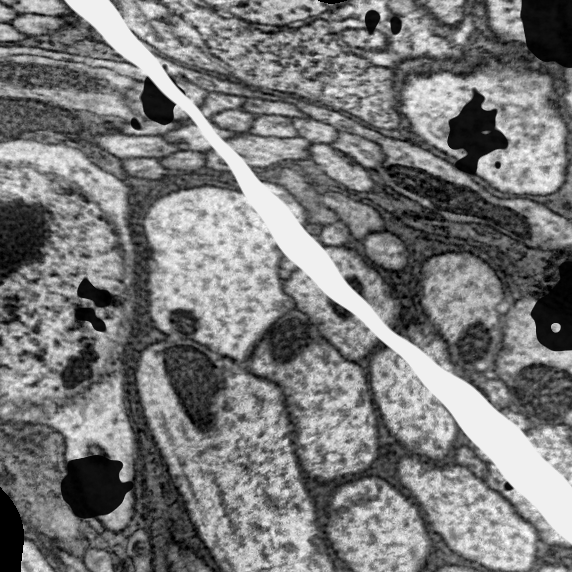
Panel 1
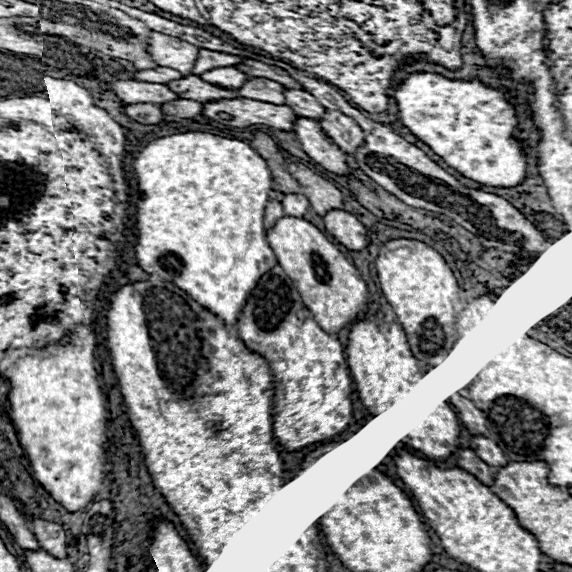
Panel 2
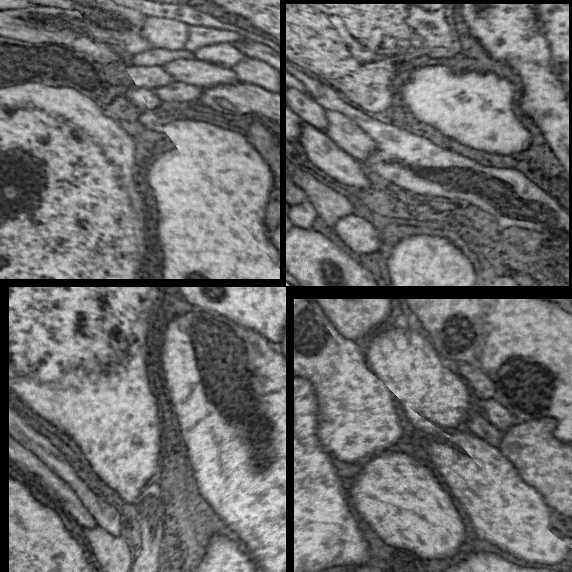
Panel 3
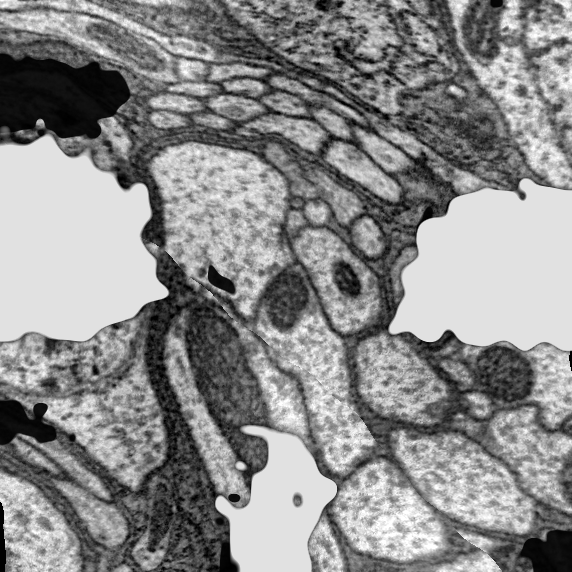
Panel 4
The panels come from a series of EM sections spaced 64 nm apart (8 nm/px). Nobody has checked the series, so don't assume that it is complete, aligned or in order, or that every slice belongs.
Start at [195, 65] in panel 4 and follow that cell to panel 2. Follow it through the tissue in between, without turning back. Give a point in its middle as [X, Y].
[166, 51]

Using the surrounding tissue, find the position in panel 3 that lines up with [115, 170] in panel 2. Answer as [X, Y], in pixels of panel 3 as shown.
[128, 179]

